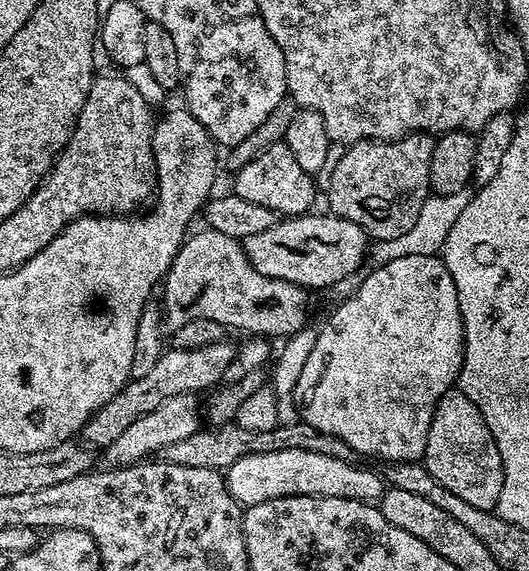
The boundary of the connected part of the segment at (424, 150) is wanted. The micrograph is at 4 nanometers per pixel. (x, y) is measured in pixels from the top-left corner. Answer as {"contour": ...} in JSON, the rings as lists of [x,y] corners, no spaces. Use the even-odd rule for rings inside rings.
{"contour":[[[427,132],[406,134],[402,138],[391,140],[351,143],[345,149],[341,160],[332,164],[326,185],[327,209],[340,218],[358,224],[369,239],[376,242],[406,236],[406,232],[414,228],[414,220],[418,220],[418,212],[422,212],[422,204],[430,197],[430,158],[434,156],[435,143],[436,138]]]}

